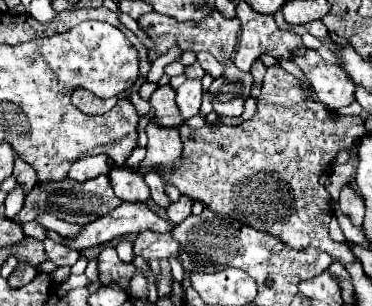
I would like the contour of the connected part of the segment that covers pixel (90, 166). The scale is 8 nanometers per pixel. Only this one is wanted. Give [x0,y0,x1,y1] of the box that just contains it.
[69,155,111,181]

